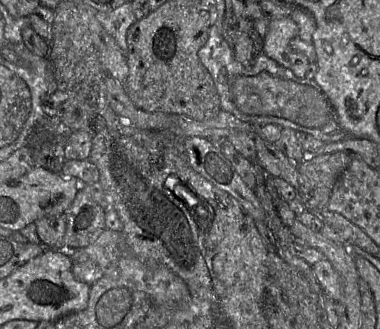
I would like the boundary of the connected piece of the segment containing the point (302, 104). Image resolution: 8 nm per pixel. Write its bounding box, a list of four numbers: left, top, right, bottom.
[198,26,350,143]

